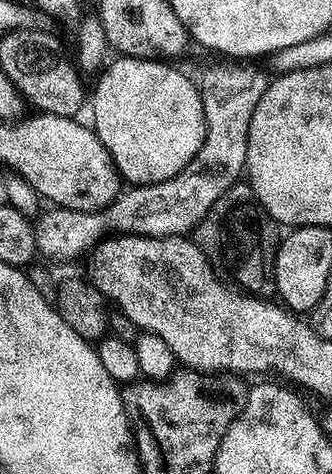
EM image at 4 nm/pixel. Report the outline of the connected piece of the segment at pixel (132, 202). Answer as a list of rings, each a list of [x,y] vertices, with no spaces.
[[[217,60],[214,66],[209,66],[199,77],[199,89],[203,100],[203,116],[205,117],[205,139],[192,160],[171,180],[163,180],[150,186],[129,186],[124,192],[113,199],[113,203],[103,210],[84,213],[81,210],[52,207],[43,215],[35,228],[35,240],[38,253],[57,260],[69,260],[79,254],[88,253],[109,231],[122,234],[142,234],[152,238],[176,238],[188,235],[207,216],[211,204],[225,197],[232,186],[238,185],[239,179],[245,174],[247,160],[247,136],[251,116],[255,112],[255,104],[267,92],[271,74],[260,70],[257,64],[245,60]]]

